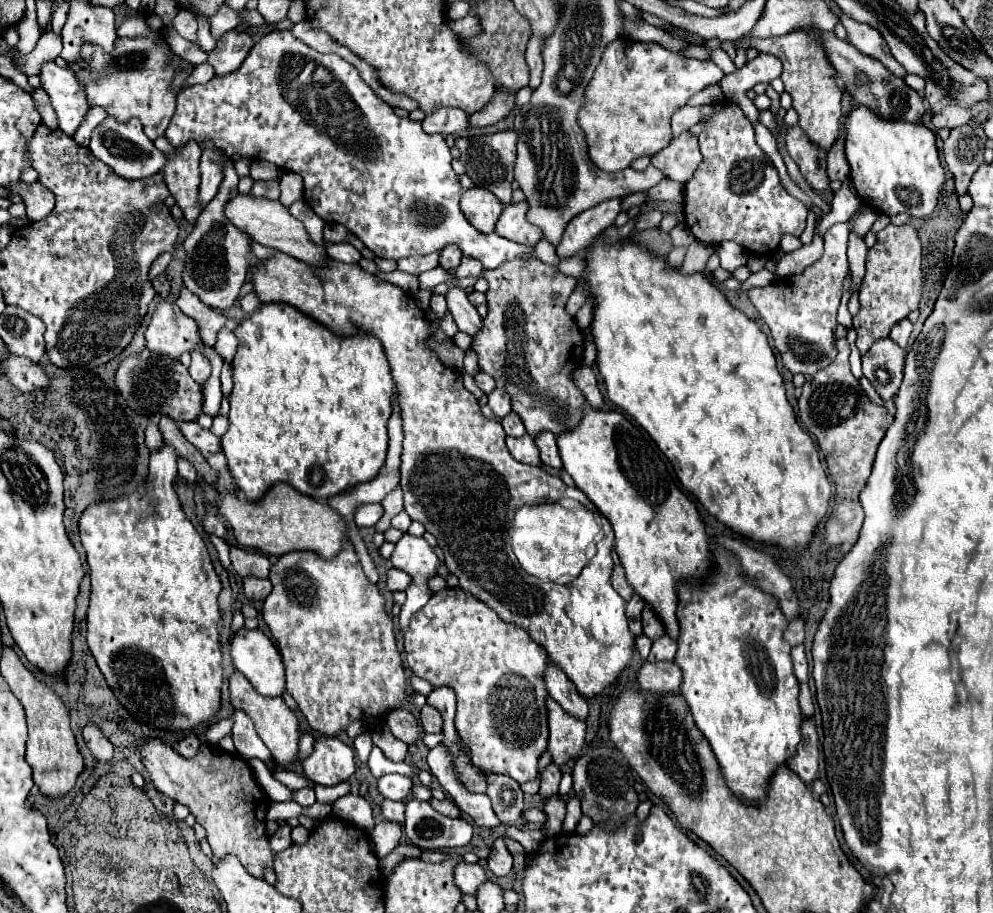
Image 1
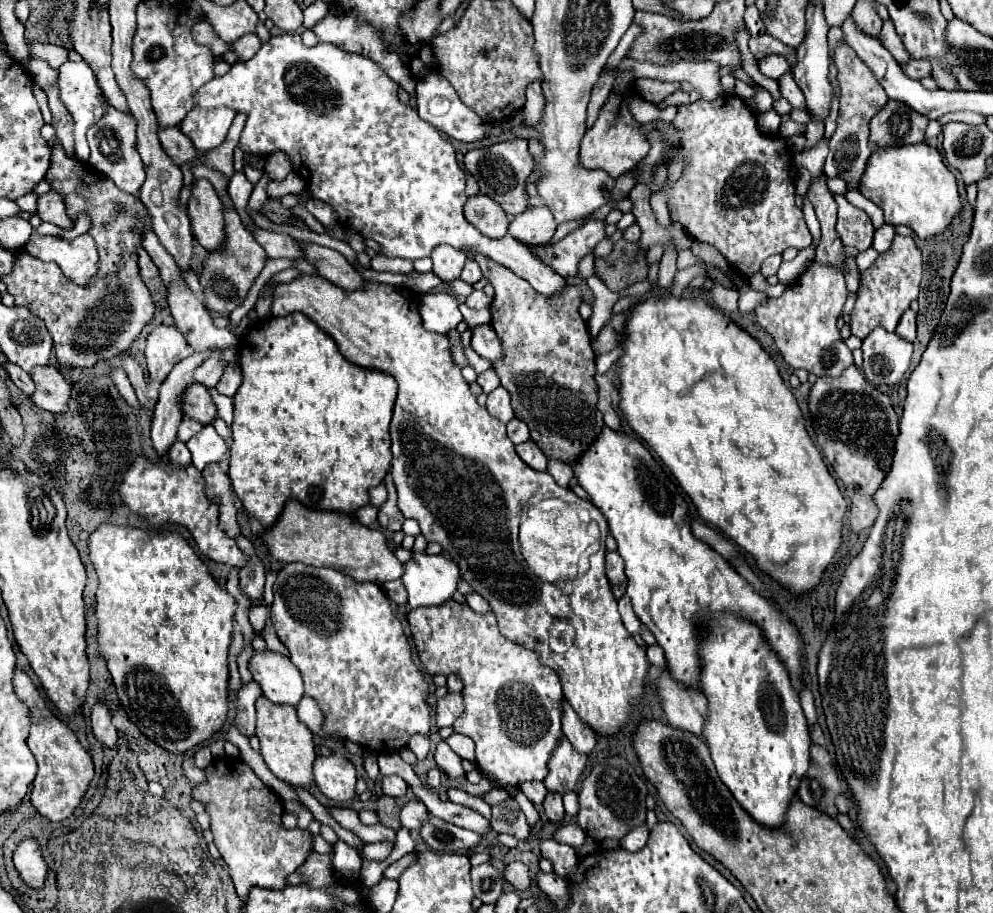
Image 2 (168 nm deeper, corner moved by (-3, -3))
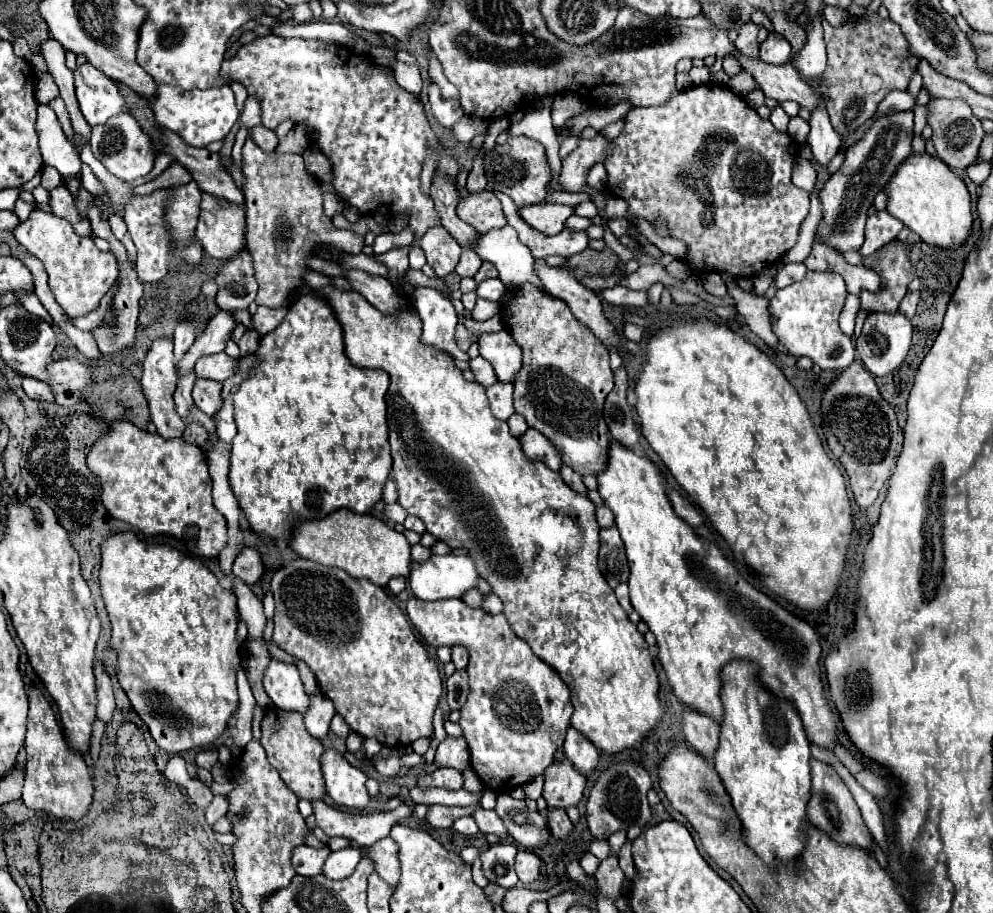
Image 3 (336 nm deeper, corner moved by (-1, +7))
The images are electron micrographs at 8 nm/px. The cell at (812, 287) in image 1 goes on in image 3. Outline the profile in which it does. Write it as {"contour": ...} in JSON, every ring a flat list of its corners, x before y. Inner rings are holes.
{"contour":[[808,270,804,280,794,282,776,292,768,304,772,332,786,346,786,350,800,358,808,356,822,370,842,370,848,368,854,360,854,346,850,338,838,328,838,316,846,300,844,278,836,272,816,272]]}

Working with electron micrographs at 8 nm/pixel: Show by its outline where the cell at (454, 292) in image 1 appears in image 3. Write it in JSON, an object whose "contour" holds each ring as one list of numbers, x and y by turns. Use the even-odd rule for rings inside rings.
{"contour":[[506,330,500,332,484,332,478,338,480,356,486,358,498,376,500,382,514,382,514,374,522,366,520,346,512,340]]}

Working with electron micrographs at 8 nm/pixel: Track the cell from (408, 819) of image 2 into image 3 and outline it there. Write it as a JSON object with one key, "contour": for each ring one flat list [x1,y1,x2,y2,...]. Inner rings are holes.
{"contour":[[428,804,426,822,434,828,448,828,456,818,470,814,468,808,454,808,454,806,440,806,440,804]]}

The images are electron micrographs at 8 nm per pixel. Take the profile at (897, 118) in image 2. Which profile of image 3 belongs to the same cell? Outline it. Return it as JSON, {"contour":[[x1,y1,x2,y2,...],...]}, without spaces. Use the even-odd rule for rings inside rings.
{"contour":[[894,112,884,114,872,122,868,132,846,150,844,164,838,172,830,176,824,184,820,200,824,208,824,216,818,224,816,236,824,238,832,248,846,252,852,248,862,246,864,242,864,224,866,224,866,210,872,206,874,196,882,190,884,182,896,172,896,166,904,158,912,154,912,138,914,138,914,112]]}

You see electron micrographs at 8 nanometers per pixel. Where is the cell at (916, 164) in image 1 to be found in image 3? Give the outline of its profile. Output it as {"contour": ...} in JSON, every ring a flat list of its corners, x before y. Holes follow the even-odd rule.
{"contour":[[928,152,908,156,884,184,882,192,888,196,886,212,902,220,904,226,912,228,924,242,956,248,968,238,972,226,970,194,954,170,938,156,930,156]]}

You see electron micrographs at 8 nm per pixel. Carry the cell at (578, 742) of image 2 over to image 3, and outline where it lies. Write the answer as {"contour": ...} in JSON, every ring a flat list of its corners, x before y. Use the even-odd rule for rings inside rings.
{"contour":[[568,726,568,736,566,736,566,742,564,742,564,754,586,776,598,764,598,748,582,732,574,730,572,726]]}

